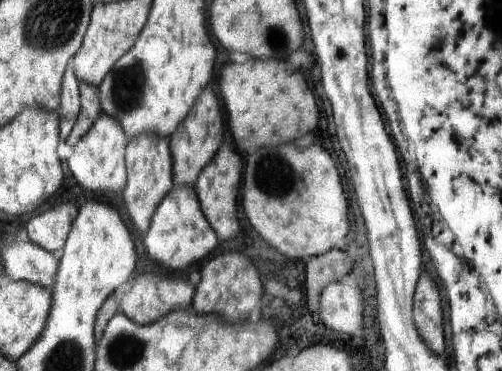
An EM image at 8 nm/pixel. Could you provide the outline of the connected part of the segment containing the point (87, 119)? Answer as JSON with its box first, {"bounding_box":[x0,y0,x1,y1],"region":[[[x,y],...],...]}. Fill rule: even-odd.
{"bounding_box":[66,80,102,147],"region":[[[82,80],[79,81],[79,94],[81,108],[73,125],[72,131],[66,139],[70,147],[74,147],[82,136],[93,126],[93,123],[102,113],[101,101],[99,98],[99,88],[95,88]]]}

